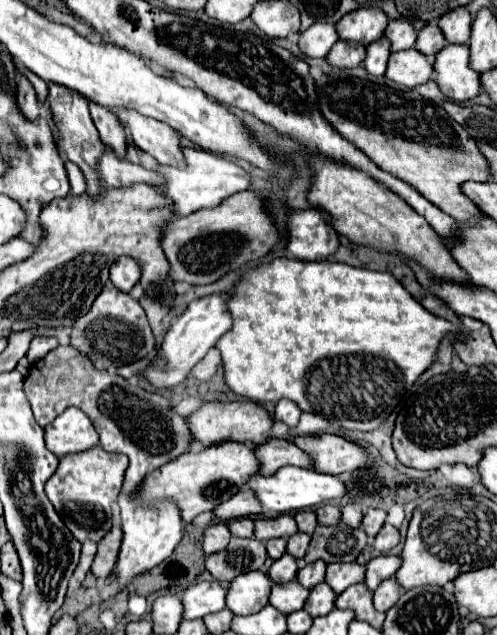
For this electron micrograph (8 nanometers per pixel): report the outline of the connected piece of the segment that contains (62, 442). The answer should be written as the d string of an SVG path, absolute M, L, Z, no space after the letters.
M68 407L60 417L44 427L44 441L54 455L62 457L98 445L98 433L84 411Z

